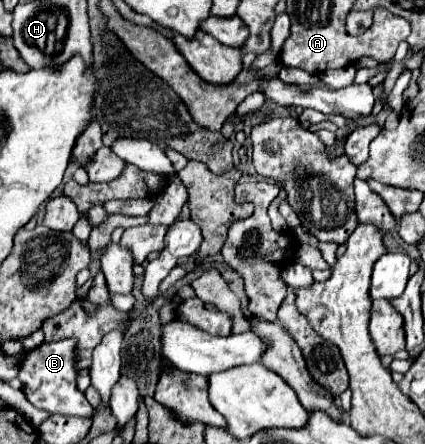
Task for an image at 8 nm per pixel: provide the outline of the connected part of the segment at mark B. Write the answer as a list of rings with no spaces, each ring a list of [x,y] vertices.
[[[61,339],[55,343],[43,343],[23,357],[17,379],[21,381],[21,391],[25,393],[29,403],[47,413],[59,413],[59,415],[91,417],[95,413],[85,395],[77,389],[79,369],[75,367],[77,361],[75,347],[77,347],[75,339]]]

